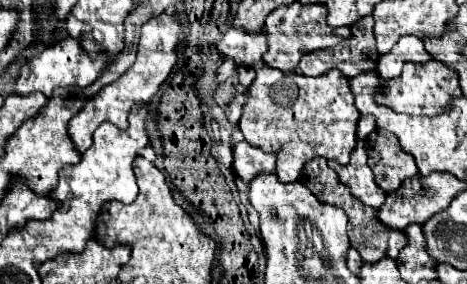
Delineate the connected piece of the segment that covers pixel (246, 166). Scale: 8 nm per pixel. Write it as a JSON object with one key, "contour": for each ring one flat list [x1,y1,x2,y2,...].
{"contour":[[241,141,233,147,233,169,241,177,245,185,261,173,261,171,275,171,275,157,271,153,261,151,259,147,249,145,247,141]]}

